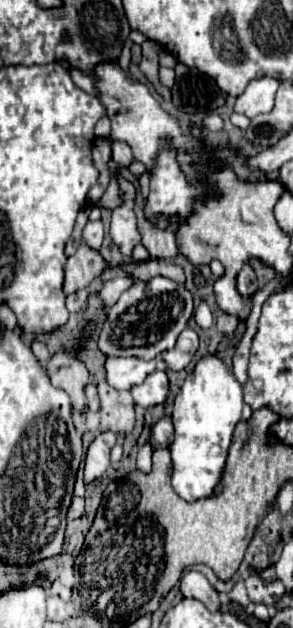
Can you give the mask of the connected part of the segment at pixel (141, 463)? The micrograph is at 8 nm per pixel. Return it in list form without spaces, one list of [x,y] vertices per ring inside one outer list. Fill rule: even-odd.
[[[144,445],[138,453],[138,469],[142,473],[150,473],[152,471],[152,447]]]

